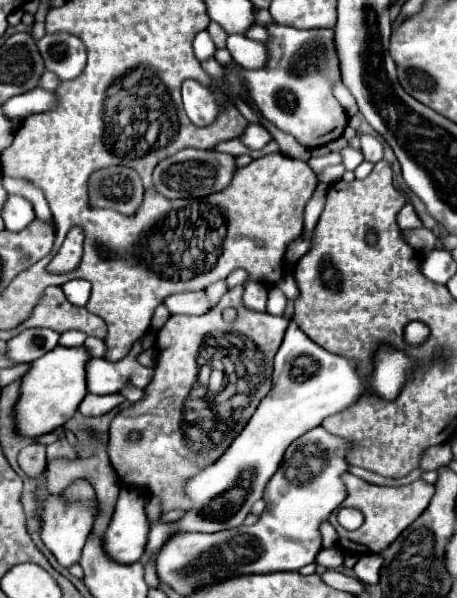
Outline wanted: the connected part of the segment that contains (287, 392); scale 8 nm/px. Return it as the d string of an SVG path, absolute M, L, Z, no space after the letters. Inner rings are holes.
M290 319L284 341L274 359L272 391L262 399L252 419L246 423L242 433L232 441L232 445L218 457L218 461L200 469L196 477L184 483L184 493L192 501L192 509L184 511L184 515L178 521L160 525L162 511L158 499L154 499L153 495L144 496L150 535L148 535L148 545L142 563L154 559L160 553L160 549L166 545L166 541L176 533L188 533L188 531L216 533L216 531L240 527L244 517L250 513L252 505L258 499L262 499L264 485L276 473L284 457L284 451L294 439L298 439L308 429L318 427L324 417L334 415L346 409L348 405L352 405L362 395L364 389L372 389L376 395L384 399L394 399L400 393L404 381L408 379L410 373L408 369L412 369L414 363L404 353L398 353L396 349L388 349L388 345L382 345L376 353L374 367L376 369L372 377L368 381L362 381L356 375L352 363L346 363L342 357L324 351L310 337L306 337L306 333L294 323L294 319Z

